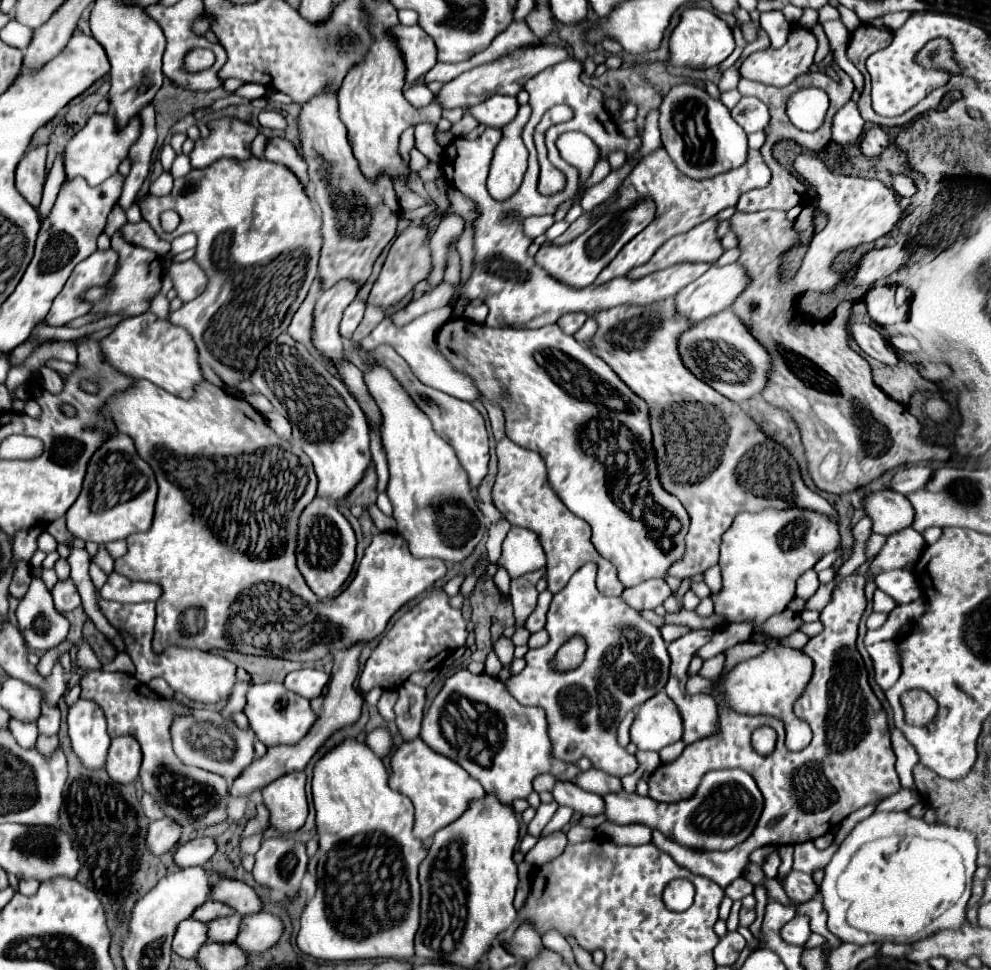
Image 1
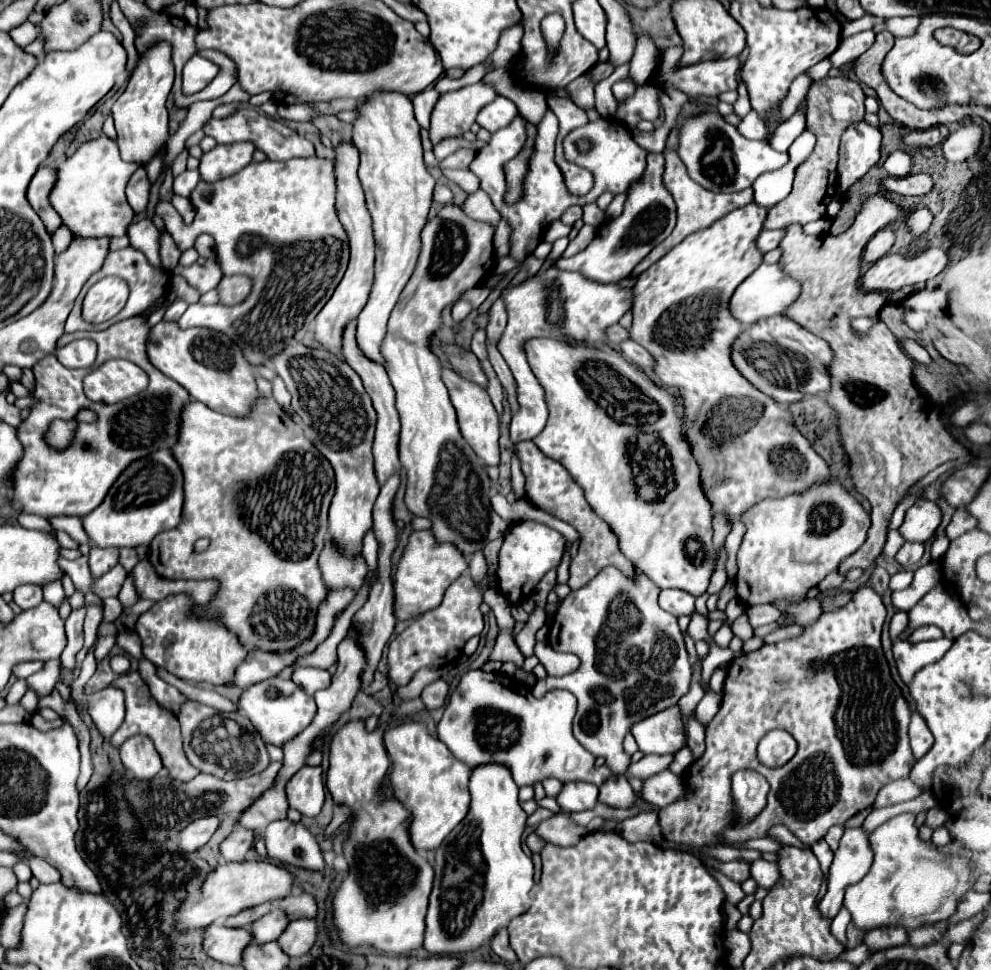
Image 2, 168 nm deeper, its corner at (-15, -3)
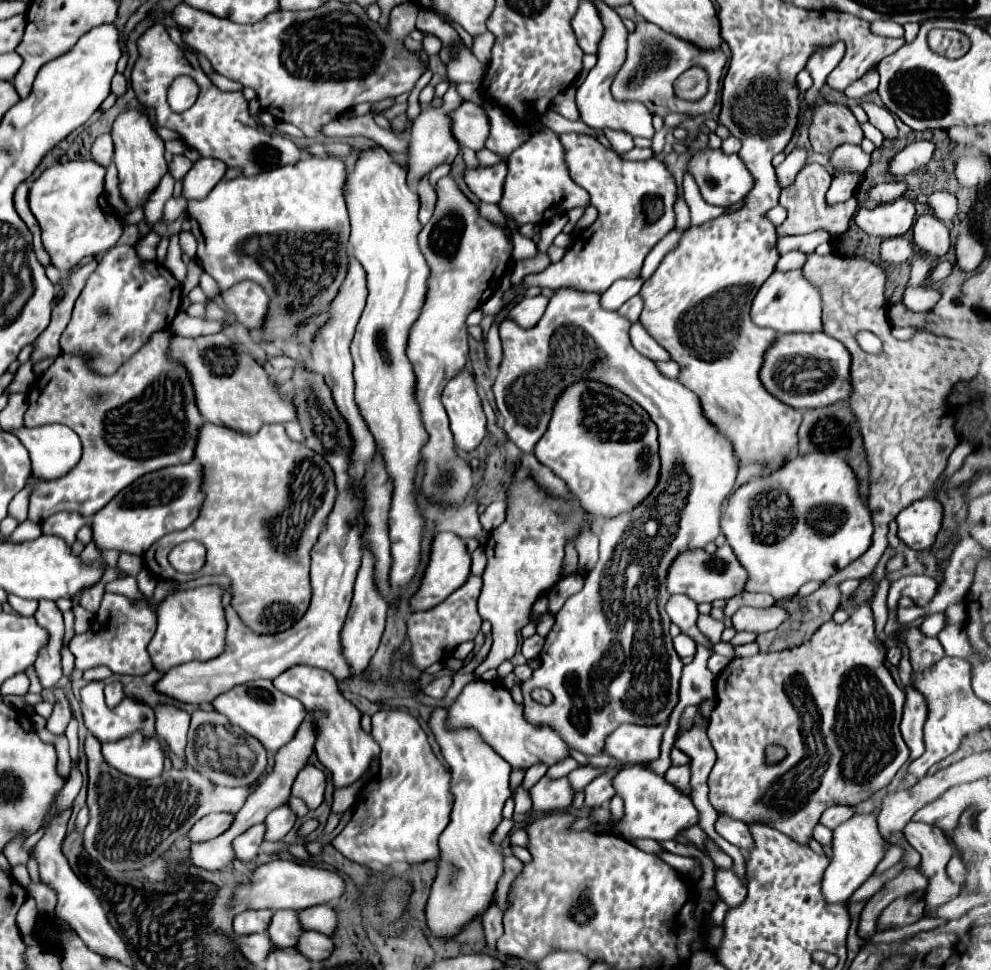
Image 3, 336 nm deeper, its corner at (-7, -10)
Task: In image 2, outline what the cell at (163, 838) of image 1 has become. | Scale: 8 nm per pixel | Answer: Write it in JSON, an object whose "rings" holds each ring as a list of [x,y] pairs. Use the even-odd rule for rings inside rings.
{"rings":[[[200,817],[192,821],[182,833],[180,833],[180,847],[184,851],[196,851],[202,845],[208,843],[208,839],[214,835],[214,831],[220,827],[222,819],[220,817]]]}

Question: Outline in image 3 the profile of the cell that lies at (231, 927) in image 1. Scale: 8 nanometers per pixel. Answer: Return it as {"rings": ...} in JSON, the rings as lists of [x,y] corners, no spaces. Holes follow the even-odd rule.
{"rings":[[[278,910],[274,912],[266,934],[272,938],[272,944],[276,948],[286,948],[294,946],[298,942],[302,928],[298,922],[298,912],[296,910]]]}

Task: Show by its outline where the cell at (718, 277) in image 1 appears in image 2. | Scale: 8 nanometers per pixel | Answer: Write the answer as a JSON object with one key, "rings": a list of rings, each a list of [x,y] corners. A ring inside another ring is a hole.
{"rings":[[[760,265],[760,269],[756,269],[756,273],[752,273],[738,289],[736,295],[732,295],[730,307],[732,307],[732,315],[736,315],[742,323],[746,325],[754,325],[760,319],[768,319],[774,315],[786,315],[788,307],[800,297],[802,287],[798,281],[794,281],[788,273],[784,273],[782,267],[778,265]]]}

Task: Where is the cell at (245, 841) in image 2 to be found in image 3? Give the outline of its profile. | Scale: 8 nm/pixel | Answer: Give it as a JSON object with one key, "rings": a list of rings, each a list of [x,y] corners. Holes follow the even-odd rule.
{"rings":[[[264,824],[252,826],[250,830],[246,830],[244,834],[240,834],[234,842],[232,842],[232,850],[236,860],[240,862],[250,862],[256,858],[260,844],[264,840]]]}

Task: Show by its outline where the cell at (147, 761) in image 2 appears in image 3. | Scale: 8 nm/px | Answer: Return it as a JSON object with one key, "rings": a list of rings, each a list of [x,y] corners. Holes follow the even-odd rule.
{"rings":[[[140,732],[118,742],[102,744],[102,754],[112,768],[130,774],[136,780],[156,778],[164,768],[164,754],[158,740],[146,738]]]}

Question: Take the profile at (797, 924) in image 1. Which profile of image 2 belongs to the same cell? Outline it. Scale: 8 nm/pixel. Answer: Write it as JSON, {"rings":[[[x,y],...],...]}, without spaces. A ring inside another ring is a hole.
{"rings":[[[862,827],[844,829],[840,845],[834,853],[834,861],[828,869],[828,891],[820,901],[824,917],[834,917],[844,901],[846,887],[858,883],[872,865],[870,837]]]}

